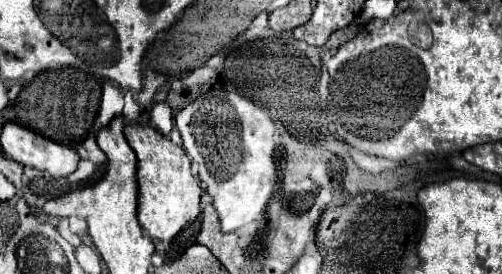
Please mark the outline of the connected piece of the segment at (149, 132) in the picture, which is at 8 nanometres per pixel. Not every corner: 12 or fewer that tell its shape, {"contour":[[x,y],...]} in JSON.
{"contour":[[128,123],[138,221],[172,239],[200,215],[202,185],[180,145]]}

